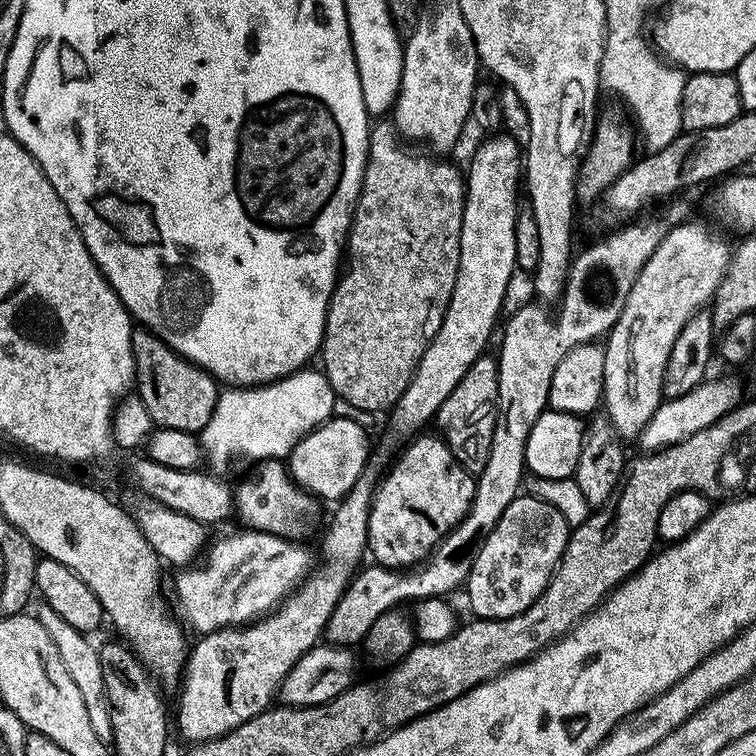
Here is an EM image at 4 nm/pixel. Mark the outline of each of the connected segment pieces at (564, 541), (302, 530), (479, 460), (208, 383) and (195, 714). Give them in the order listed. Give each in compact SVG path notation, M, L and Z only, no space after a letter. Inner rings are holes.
M521 494L502 510L502 518L490 530L474 558L466 593L471 615L482 620L505 620L522 614L542 594L568 545L570 525L566 518L538 497Z
M261 460L249 472L252 473L234 488L234 512L237 517L240 515L244 523L241 525L278 535L282 539L303 541L316 516L317 501L312 493L304 491L292 481L284 460Z
M485 354L477 358L474 366L466 370L462 382L454 386L454 394L442 402L436 412L435 431L454 454L454 458L467 472L478 474L490 458L490 442L494 438L496 425L496 403L498 402L498 370L496 360Z
M143 326L133 327L132 353L136 363L134 388L146 410L150 410L153 425L157 429L169 428L199 434L214 414L218 395L216 377L184 356L178 355L155 332Z
M369 466L354 482L354 486L335 505L332 521L324 532L324 556L328 561L320 569L308 572L307 576L293 589L280 604L262 616L239 627L226 627L216 632L205 632L199 637L197 644L191 645L188 659L184 666L182 683L179 685L180 705L174 708L174 728L188 739L188 742L213 740L226 735L230 730L242 726L242 722L250 722L250 718L264 712L277 699L280 683L290 674L290 670L315 644L321 643L324 628L328 624L330 614L334 614L334 606L342 598L344 589L354 575L354 564L360 555L365 555L368 547L368 519L372 509L372 498L378 487L378 472Z

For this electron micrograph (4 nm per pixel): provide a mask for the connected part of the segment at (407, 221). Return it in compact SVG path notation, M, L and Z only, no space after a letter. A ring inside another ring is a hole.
M380 118L371 125L368 133L368 161L364 167L364 181L360 187L360 197L356 199L356 210L352 214L352 227L348 229L346 237L346 263L339 273L336 284L332 287L332 297L328 303L328 317L324 319L324 343L318 353L318 360L324 363L322 371L337 397L343 403L345 400L350 407L357 408L360 412L382 411L381 413L383 413L385 410L391 409L392 405L398 402L398 398L402 398L422 354L428 349L430 339L428 320L433 320L433 322L443 320L458 274L465 177L462 175L461 169L459 172L454 165L444 161L447 159L437 158L432 154L419 156L418 153L411 152L407 147L411 148L397 132L395 123L391 119Z

